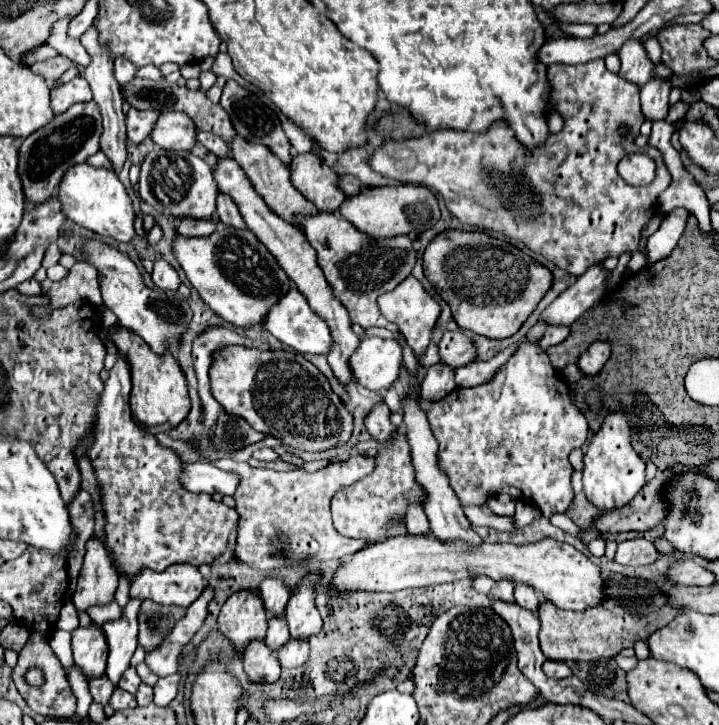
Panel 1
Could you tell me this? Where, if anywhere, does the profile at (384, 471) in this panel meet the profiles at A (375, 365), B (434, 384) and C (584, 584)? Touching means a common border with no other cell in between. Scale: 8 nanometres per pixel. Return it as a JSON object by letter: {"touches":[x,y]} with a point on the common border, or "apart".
{"A":"apart","B":"apart","C":{"touches":[389,536]}}

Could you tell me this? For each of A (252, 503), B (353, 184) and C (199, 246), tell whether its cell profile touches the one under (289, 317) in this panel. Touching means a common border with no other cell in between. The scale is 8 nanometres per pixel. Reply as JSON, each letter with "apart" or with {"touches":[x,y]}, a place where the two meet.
{"A":"apart","B":"apart","C":{"touches":[275,304]}}

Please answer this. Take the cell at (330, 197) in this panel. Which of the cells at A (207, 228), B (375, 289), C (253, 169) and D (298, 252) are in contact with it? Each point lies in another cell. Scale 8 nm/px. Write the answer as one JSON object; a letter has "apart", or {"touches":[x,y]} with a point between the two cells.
{"A":"apart","B":{"touches":[328,212]},"C":{"touches":[299,191]},"D":"apart"}

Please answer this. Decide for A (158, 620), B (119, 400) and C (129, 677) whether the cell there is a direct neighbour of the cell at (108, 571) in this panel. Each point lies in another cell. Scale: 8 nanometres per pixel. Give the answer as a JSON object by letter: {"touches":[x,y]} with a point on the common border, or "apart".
{"A":"apart","B":{"touches":[113,556]},"C":"apart"}

